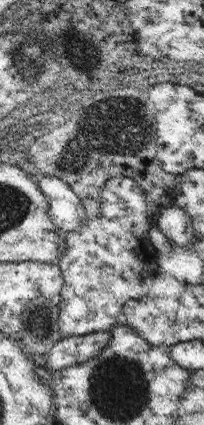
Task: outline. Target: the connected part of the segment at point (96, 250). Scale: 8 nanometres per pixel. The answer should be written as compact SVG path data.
M119 175L109 179L100 192L100 211L93 218L85 216L79 232L62 234L62 252L57 264L63 278L59 300L48 318L57 328L59 337L83 336L97 331L110 331L122 318L122 309L131 299L139 299L155 290L158 277L163 274L157 264L149 232L149 211L141 185L132 178Z

